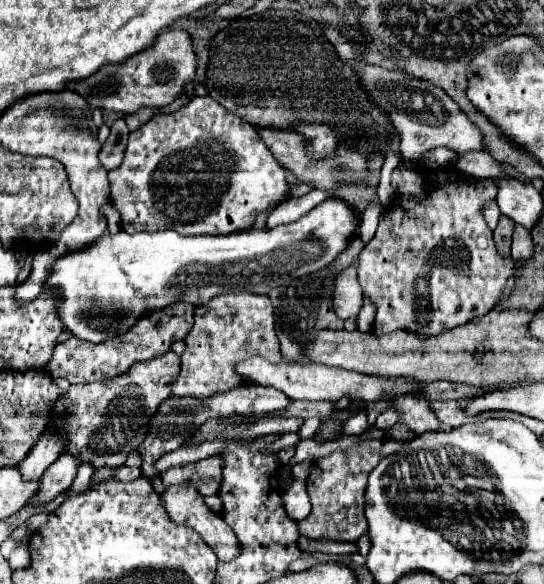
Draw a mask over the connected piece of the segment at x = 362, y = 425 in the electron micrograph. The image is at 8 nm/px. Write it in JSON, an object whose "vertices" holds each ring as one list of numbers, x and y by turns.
{"vertices":[[360,409,352,419,348,419,348,421,344,423,342,433,344,433,344,435,361,435,366,431,366,429,368,429,366,411,364,411,364,409]]}

